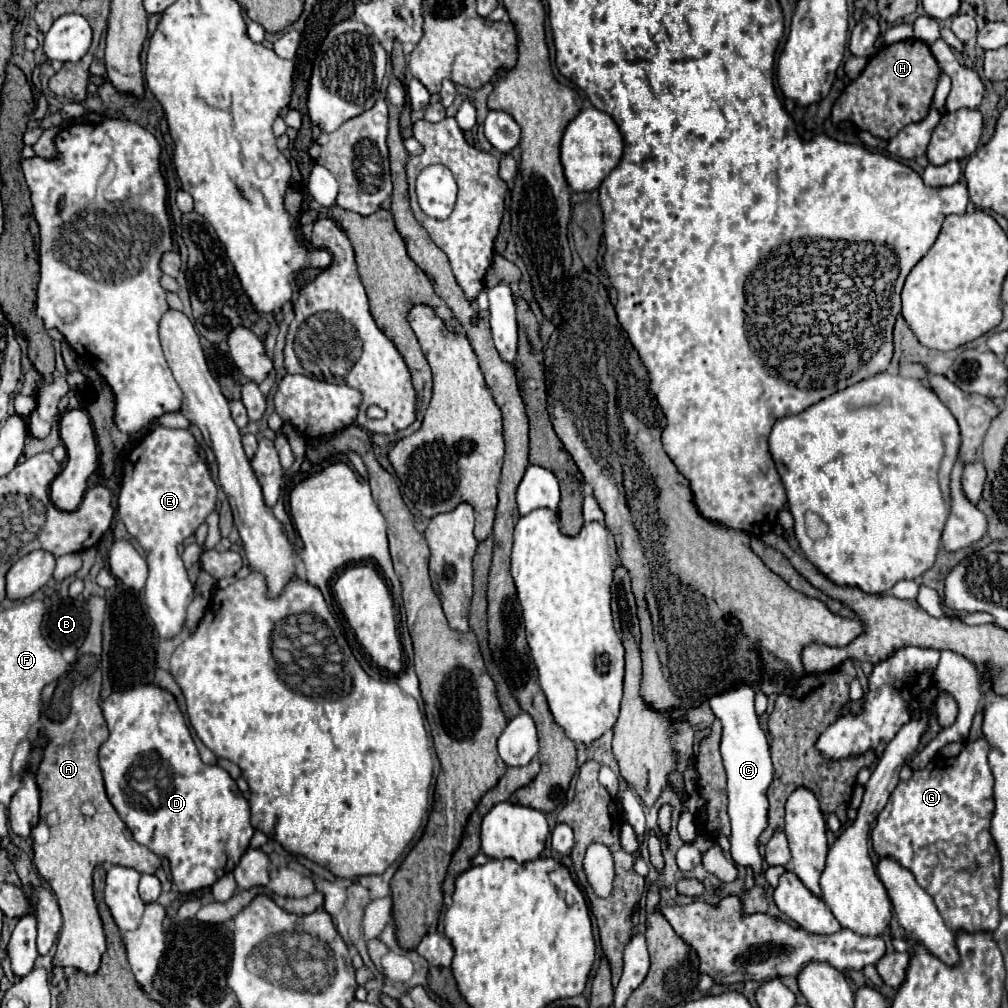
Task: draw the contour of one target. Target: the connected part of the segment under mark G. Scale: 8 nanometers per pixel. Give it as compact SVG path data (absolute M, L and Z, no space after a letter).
M985 738L967 742L963 752L955 758L941 758L937 764L915 770L905 782L899 782L891 792L889 802L877 816L877 824L871 832L873 848L877 856L891 856L901 862L903 868L911 870L917 884L927 890L935 900L947 928L951 932L987 930L993 932L999 924L999 876L1001 864L997 846L989 832L989 822L995 810L993 804L993 774L987 764L989 744Z

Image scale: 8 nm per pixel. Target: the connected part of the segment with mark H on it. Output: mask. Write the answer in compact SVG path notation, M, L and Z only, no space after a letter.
M903 40L883 46L833 104L833 124L853 122L859 130L867 130L883 140L893 138L901 128L921 122L933 102L933 92L939 80L939 66L929 46L921 40Z

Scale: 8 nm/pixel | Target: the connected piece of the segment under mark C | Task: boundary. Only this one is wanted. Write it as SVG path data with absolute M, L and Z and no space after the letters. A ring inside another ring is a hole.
M737 684L729 692L719 692L709 700L711 710L723 724L721 756L727 770L729 792L729 818L731 818L731 858L739 866L751 866L753 872L761 872L763 858L757 852L757 836L767 828L767 788L773 780L773 764L767 744L767 734L759 724L755 712L755 690L749 684Z

